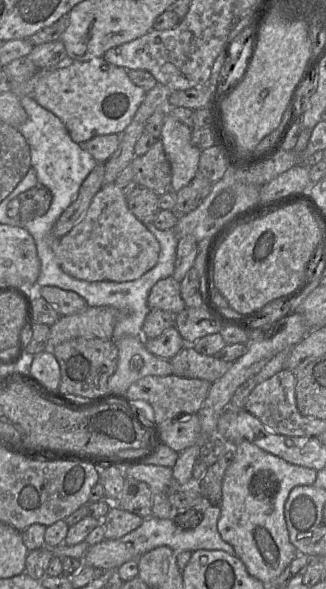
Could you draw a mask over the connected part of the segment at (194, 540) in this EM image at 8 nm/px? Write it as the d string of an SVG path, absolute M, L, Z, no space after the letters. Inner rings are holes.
M202 496L202 502L194 505L192 509L199 510L203 513L201 523L194 529L185 530L178 527L172 519L159 519L156 517L144 518L142 524L132 532L124 535L119 540L125 544L132 544L136 550L136 557L138 559L142 554L161 546L167 546L177 552L188 550L191 552L197 550L221 550L230 555L234 555L233 547L225 542L217 529L217 523L220 518L220 507L217 505L210 505L206 498Z

